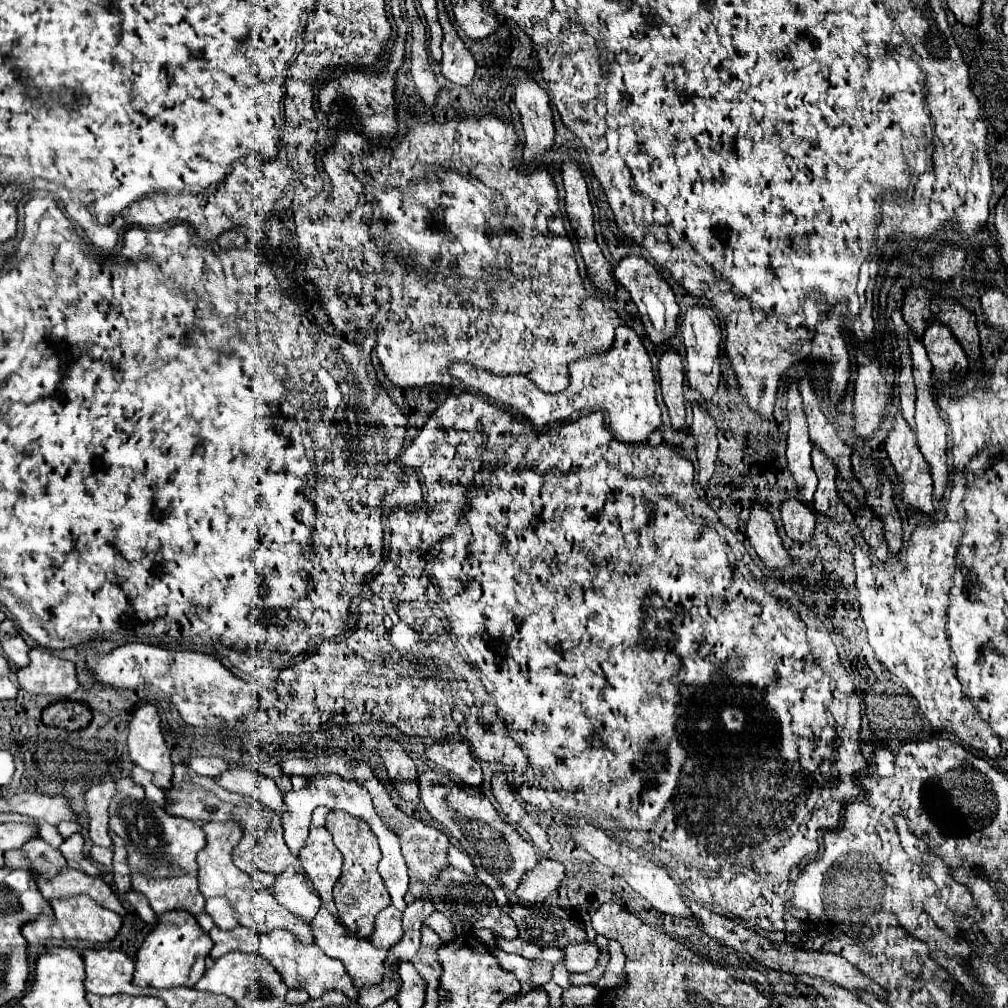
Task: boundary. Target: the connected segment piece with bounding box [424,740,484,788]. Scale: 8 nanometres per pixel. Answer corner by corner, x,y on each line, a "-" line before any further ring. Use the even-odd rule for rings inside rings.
440,742
426,748
424,756
444,768
450,774
456,774
466,786
478,788
484,780
482,768
478,760
470,754
470,746
466,742

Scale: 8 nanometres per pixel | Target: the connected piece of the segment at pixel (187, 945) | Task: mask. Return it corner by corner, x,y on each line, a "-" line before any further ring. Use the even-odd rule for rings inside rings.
172,910
160,918
156,928
144,938
138,954
136,954
136,970
134,980
136,986
146,988
176,988
188,986
192,988
206,970
206,958
212,950
210,936
198,926
194,914
186,910

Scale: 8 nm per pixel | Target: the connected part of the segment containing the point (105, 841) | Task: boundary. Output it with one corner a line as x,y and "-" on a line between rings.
102,782
86,792
86,812
90,816
90,838
96,846
112,848
110,828
108,828
108,806
116,794
116,782

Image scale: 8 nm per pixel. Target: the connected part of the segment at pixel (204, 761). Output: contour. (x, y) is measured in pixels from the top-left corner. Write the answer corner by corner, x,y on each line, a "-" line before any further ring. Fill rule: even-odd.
190,758
186,762
194,772
210,778
218,778
218,774
224,774
224,770
230,770
230,764
222,758

